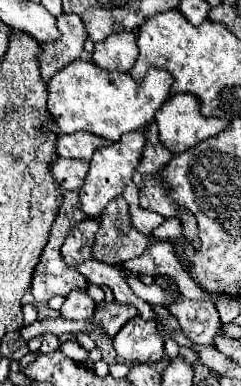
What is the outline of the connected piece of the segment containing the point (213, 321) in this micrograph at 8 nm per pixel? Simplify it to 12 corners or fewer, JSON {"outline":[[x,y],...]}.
{"outline":[[185,297],[169,307],[193,343],[215,343],[221,321],[213,303]]}

